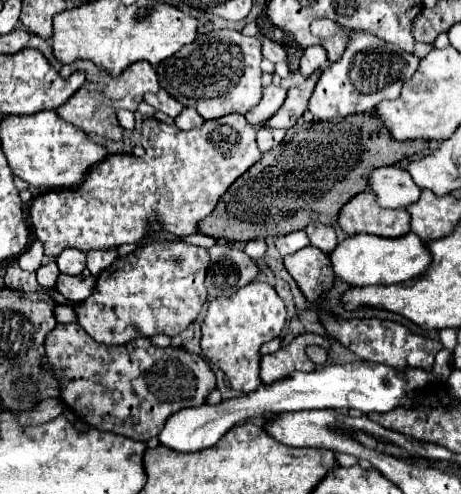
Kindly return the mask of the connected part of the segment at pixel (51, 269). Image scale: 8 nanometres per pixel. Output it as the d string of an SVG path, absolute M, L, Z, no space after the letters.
M48 263L48 265L38 267L36 275L38 275L38 283L40 283L40 285L44 285L44 287L54 287L54 285L56 285L56 277L60 275L60 271L58 271L56 263Z

